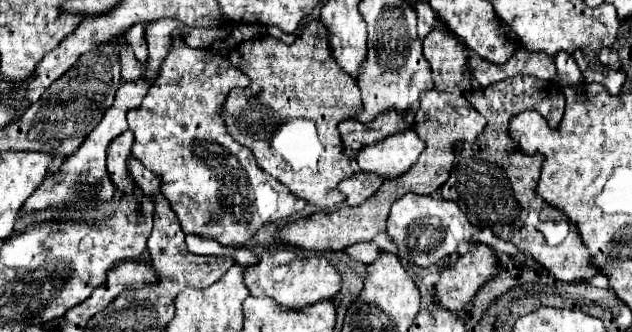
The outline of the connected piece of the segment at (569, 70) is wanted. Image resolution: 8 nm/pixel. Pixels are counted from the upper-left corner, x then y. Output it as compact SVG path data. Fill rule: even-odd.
M561 51L553 59L555 59L555 65L557 65L557 77L555 77L555 81L565 83L565 85L577 85L577 83L583 81L581 71L579 71L579 67L577 67L577 63L575 63L575 59L571 55Z

